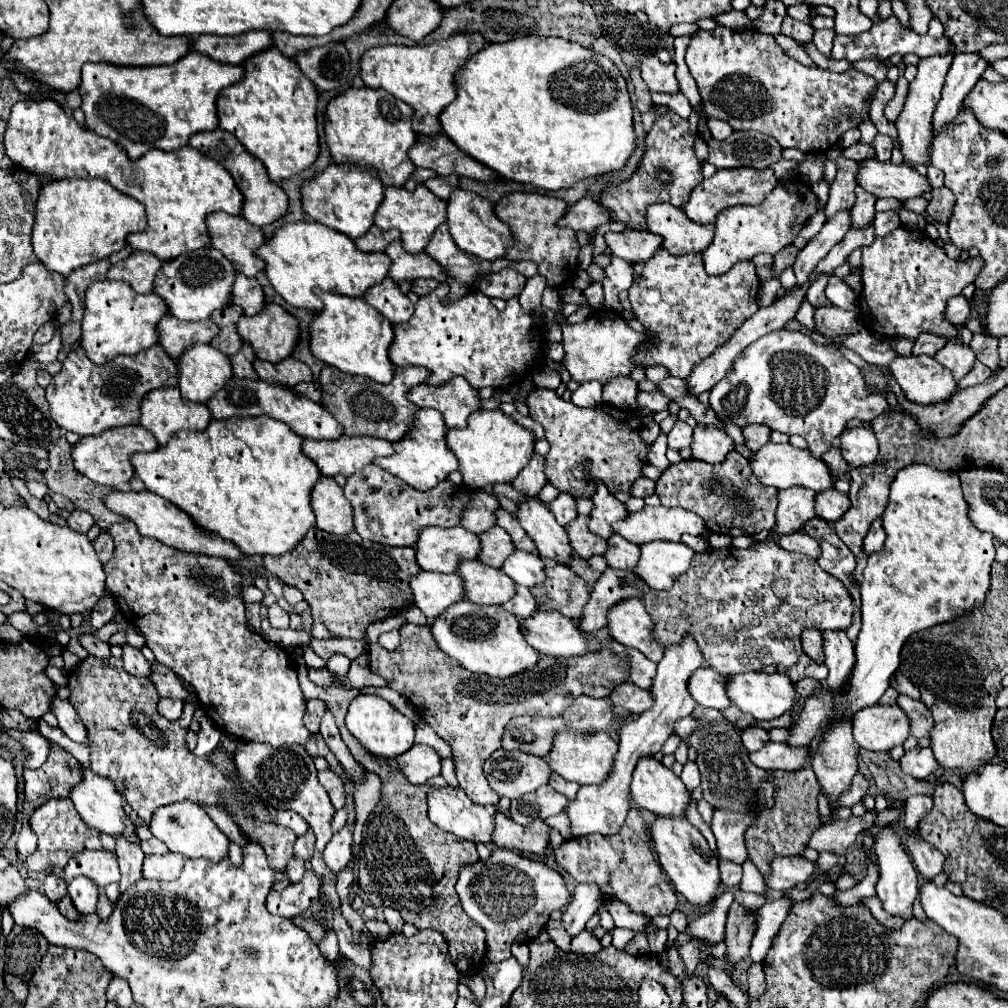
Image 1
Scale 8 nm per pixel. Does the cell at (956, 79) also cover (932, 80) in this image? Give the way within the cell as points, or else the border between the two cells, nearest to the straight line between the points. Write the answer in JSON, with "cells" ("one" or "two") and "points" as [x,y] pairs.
{"cells":"two","points":[[933,140],[931,132],[932,113],[935,111],[936,105],[942,96],[945,80],[948,71],[951,69],[955,54]]}

